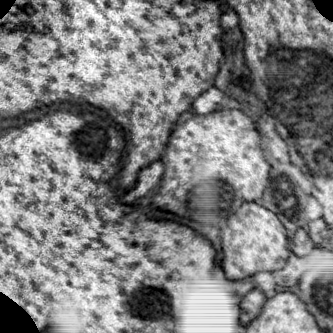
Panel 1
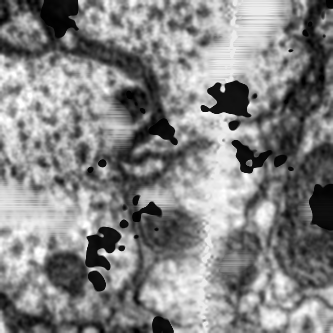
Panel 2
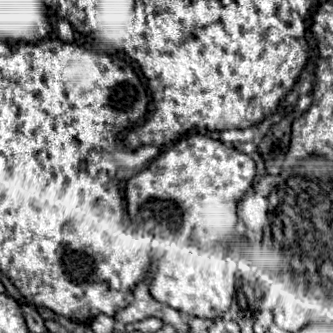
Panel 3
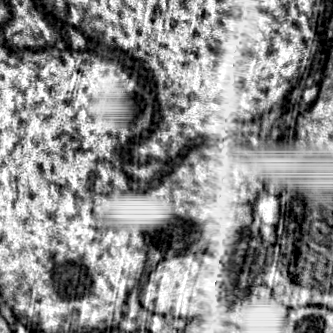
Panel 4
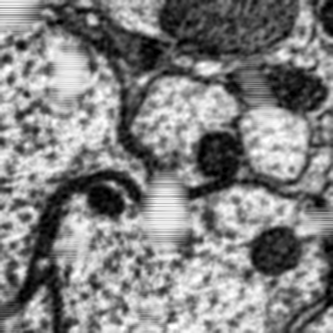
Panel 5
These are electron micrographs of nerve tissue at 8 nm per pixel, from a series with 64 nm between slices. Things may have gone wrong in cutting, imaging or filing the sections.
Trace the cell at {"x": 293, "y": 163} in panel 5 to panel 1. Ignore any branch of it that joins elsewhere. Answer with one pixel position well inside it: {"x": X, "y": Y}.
{"x": 255, "y": 238}

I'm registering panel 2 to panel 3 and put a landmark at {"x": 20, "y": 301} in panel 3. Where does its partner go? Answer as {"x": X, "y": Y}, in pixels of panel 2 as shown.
{"x": 10, "y": 312}

